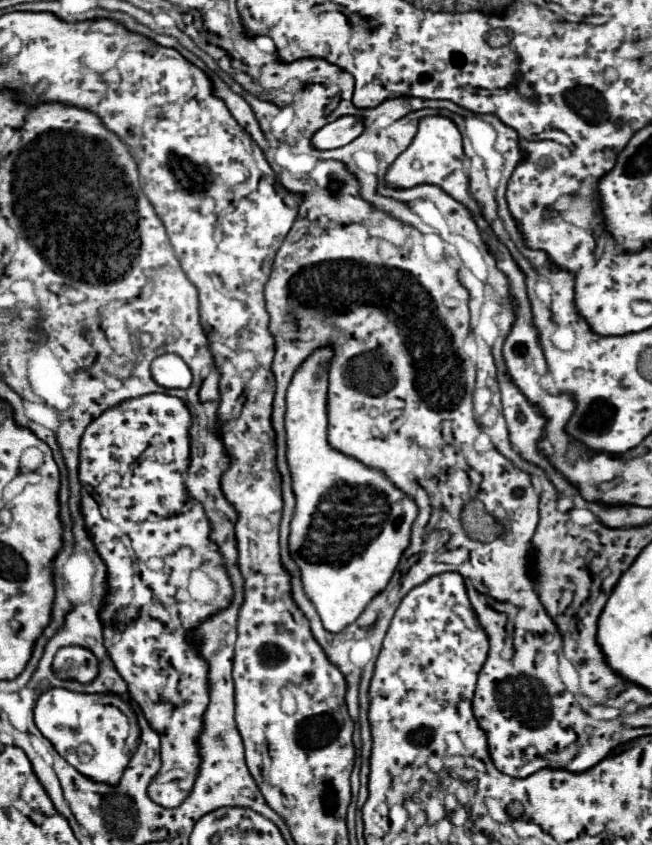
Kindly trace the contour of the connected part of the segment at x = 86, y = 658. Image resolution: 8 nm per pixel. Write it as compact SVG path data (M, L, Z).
M64 647L54 657L54 673L60 679L90 683L98 675L98 659L82 647Z

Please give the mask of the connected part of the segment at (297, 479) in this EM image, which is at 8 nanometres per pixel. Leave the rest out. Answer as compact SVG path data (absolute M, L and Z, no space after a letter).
M332 345L314 349L294 373L286 393L286 439L296 513L290 525L290 553L302 571L304 591L318 609L324 627L332 633L354 623L366 605L392 579L402 553L410 545L410 533L418 507L410 495L390 483L382 471L334 451L328 443L328 371L334 357Z

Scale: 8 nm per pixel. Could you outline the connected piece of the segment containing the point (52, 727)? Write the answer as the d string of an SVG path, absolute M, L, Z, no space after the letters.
M48 689L36 701L36 727L54 745L60 755L70 761L82 775L96 783L116 787L120 779L120 761L130 761L130 745L138 745L138 737L130 733L128 717L106 703L104 695L76 693L68 689Z

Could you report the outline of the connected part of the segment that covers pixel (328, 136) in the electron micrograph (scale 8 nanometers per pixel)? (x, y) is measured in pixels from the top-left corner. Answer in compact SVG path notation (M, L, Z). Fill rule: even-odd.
M346 115L322 127L314 137L312 145L316 149L338 149L360 137L364 131L364 119L356 115Z

